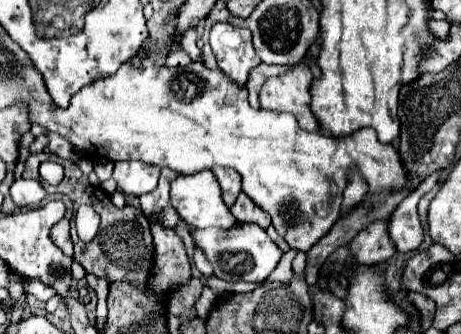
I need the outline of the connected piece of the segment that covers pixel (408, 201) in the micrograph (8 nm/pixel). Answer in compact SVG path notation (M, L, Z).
M434 172L432 176L428 176L423 180L419 187L402 200L402 204L394 210L392 218L390 218L390 236L394 238L394 244L400 252L412 252L416 250L422 240L424 240L424 234L422 234L422 226L420 226L420 220L418 220L418 214L416 214L416 204L418 200L424 196L427 192L430 192L439 183L440 172Z

